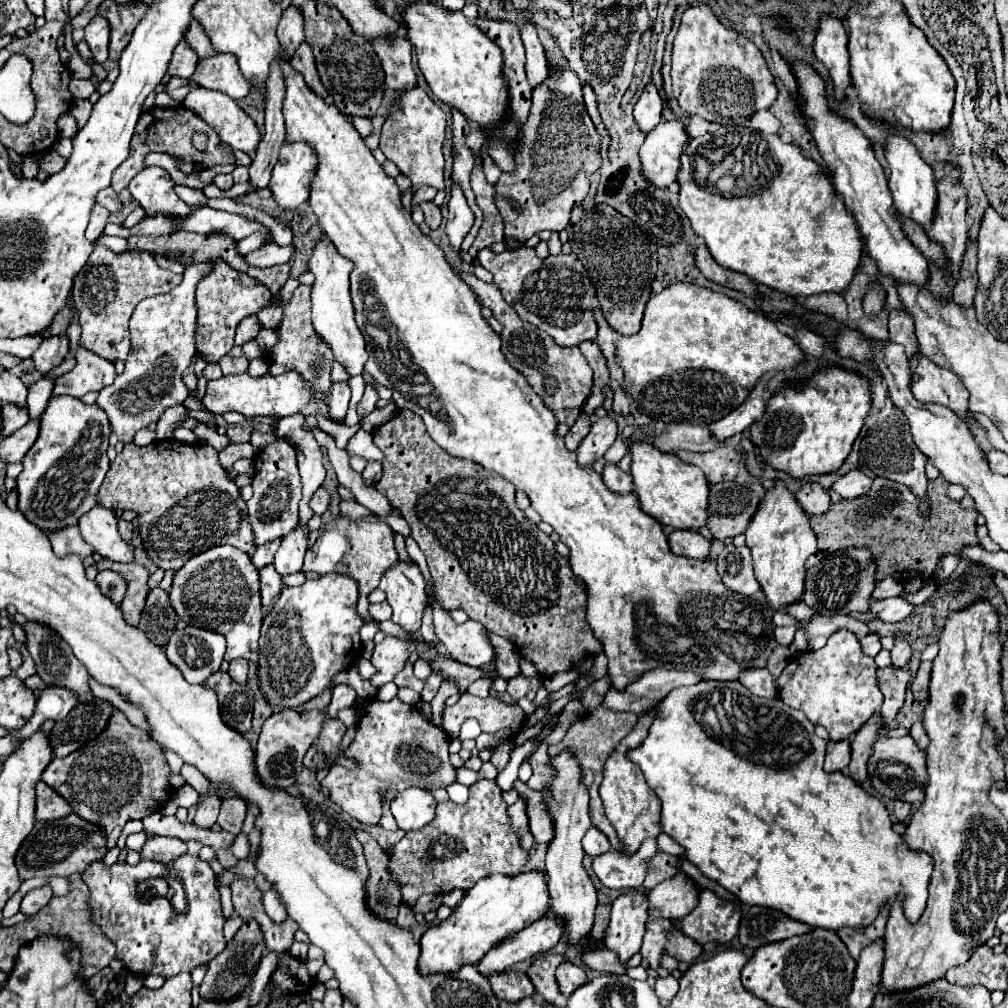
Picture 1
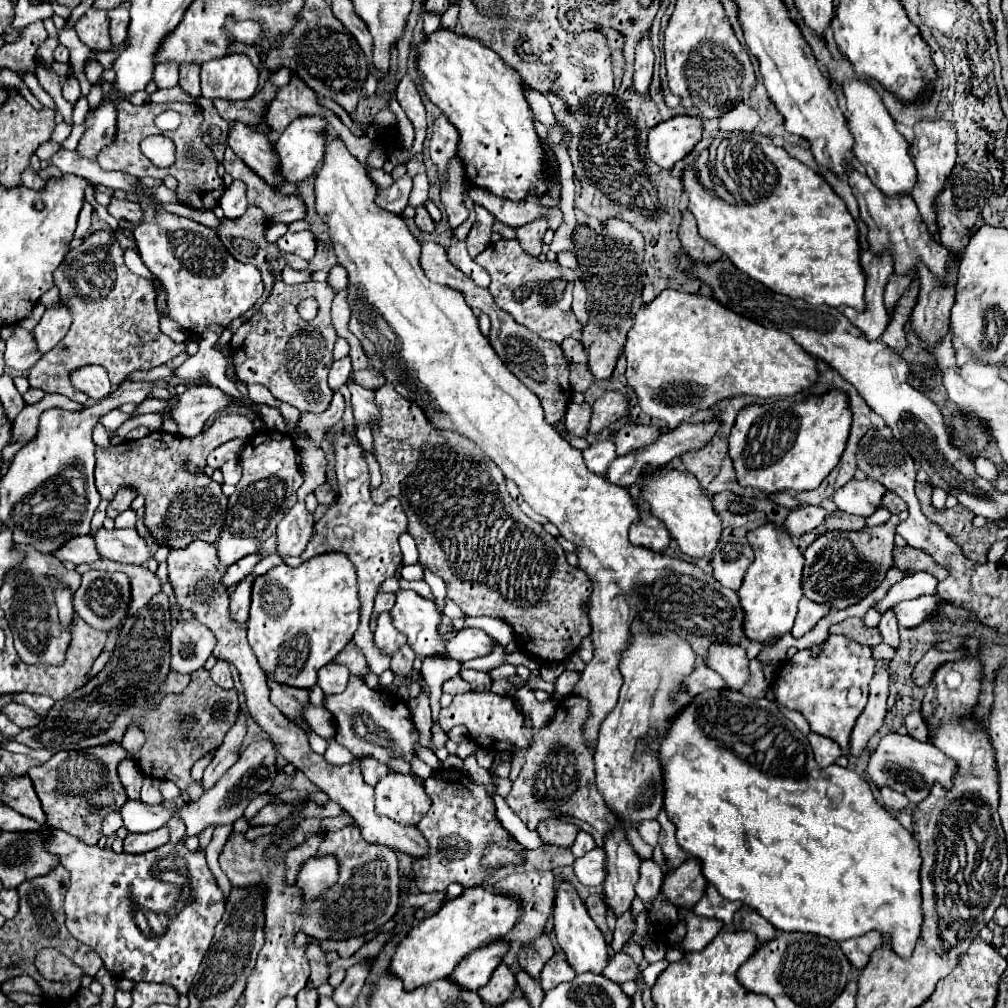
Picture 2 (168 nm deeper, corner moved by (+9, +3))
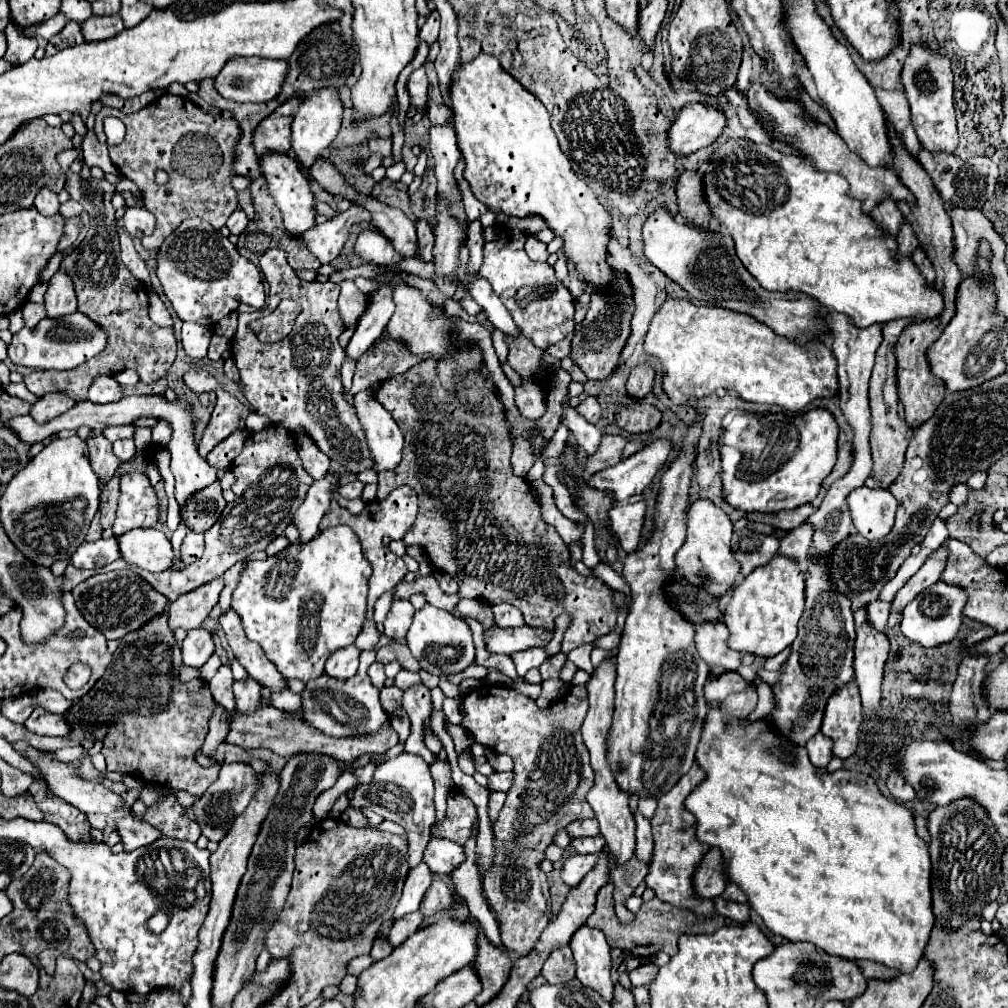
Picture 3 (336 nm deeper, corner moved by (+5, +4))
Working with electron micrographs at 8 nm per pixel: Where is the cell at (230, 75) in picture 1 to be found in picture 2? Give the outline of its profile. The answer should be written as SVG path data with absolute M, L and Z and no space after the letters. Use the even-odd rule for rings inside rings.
M230 54L202 64L200 86L210 100L248 100L258 90L258 70L246 54Z

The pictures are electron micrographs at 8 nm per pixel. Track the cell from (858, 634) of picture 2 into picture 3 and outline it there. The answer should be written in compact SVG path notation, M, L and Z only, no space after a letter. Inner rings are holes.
M872 601L872 603L866 607L866 615L868 615L868 623L870 623L876 631L884 631L884 627L886 627L886 615L890 615L890 603Z

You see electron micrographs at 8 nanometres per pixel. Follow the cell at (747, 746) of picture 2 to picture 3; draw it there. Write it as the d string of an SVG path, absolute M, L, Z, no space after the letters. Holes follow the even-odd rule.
M712 705L708 709L702 737L696 749L696 765L706 773L704 781L686 797L686 809L696 817L696 839L710 847L718 847L722 851L722 871L730 883L736 883L748 897L750 907L764 919L764 925L782 935L788 941L810 941L820 949L842 955L850 961L854 959L870 959L884 963L888 967L898 969L900 973L910 973L916 969L918 959L924 953L930 931L934 927L932 915L932 895L930 895L930 855L928 845L914 831L914 817L908 807L902 803L884 797L880 789L876 789L876 781L870 775L862 775L858 771L838 769L828 773L826 769L818 769L810 763L806 747L792 743L788 737L780 735L768 717L758 721L750 721L748 717L730 717L722 711L720 705Z

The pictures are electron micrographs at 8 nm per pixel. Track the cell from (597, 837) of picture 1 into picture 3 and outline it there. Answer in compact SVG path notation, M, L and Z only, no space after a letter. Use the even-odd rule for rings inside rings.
M596 835L596 837L576 839L572 841L572 847L576 849L576 853L600 853L604 849L604 837Z

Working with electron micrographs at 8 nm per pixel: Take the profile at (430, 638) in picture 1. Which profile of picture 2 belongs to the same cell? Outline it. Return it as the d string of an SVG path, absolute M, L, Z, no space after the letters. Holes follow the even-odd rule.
M420 694L416 700L408 700L412 720L420 728L420 746L432 750L432 718L430 718L430 700L426 694Z

